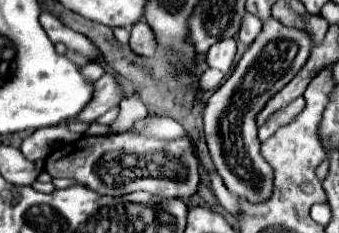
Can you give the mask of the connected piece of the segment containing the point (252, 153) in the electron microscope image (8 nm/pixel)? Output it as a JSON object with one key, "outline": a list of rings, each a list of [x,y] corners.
{"outline":[[[277,19],[263,23],[261,35],[249,45],[241,61],[235,65],[231,77],[211,95],[203,111],[203,129],[209,145],[213,165],[227,189],[245,197],[251,203],[269,199],[273,189],[273,171],[259,153],[255,117],[269,103],[271,95],[279,93],[307,63],[311,55],[311,35],[297,27],[283,27]]]}

